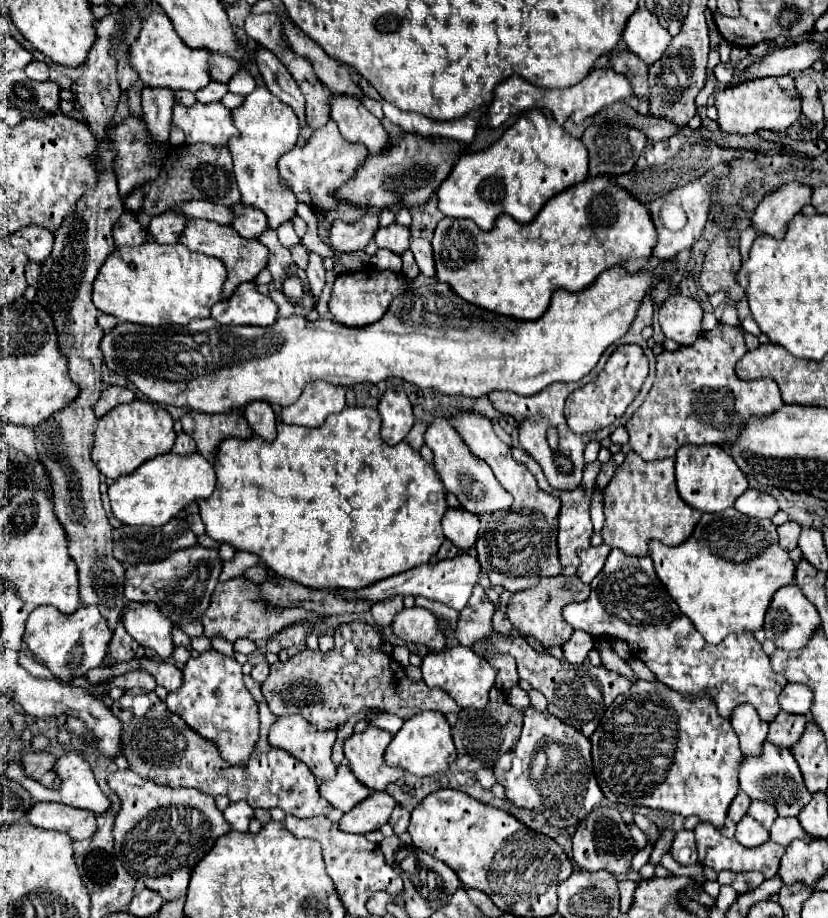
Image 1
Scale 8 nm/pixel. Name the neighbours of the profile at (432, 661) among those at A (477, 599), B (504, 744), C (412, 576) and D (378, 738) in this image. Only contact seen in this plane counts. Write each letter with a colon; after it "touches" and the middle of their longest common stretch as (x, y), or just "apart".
A: touches (465, 644)
B: touches (483, 707)
C: apart
D: apart

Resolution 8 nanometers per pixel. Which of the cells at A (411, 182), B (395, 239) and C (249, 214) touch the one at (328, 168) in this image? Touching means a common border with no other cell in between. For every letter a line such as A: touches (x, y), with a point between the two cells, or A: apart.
A: touches (348, 180)
B: apart
C: apart

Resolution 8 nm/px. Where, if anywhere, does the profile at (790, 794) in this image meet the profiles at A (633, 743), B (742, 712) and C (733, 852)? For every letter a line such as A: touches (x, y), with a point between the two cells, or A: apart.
A: touches (738, 774)
B: touches (757, 755)
C: apart

